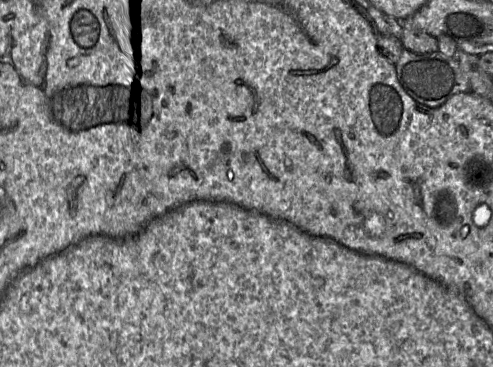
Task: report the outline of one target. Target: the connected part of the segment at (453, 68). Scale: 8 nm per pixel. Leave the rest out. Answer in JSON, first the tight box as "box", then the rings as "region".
{"box":[395,49,470,108],"region":[[[403,49],[395,64],[397,78],[405,92],[417,103],[438,108],[458,93],[470,92],[470,84],[456,57],[449,58],[440,52],[416,54]]]}

